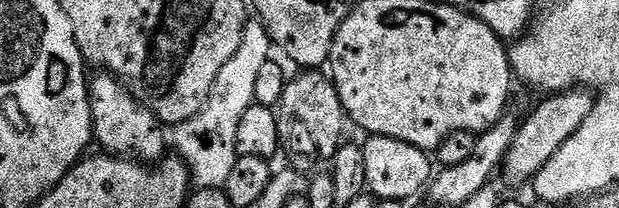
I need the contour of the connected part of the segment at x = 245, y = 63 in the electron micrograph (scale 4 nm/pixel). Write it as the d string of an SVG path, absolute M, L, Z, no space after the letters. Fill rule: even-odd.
M248 19L245 23L243 42L234 57L219 72L204 110L174 129L178 148L176 151L189 165L191 180L196 189L225 186L238 157L235 137L239 121L255 102L256 75L260 73L265 61L272 57L271 50L273 51L273 43L266 28L262 26L260 20Z

